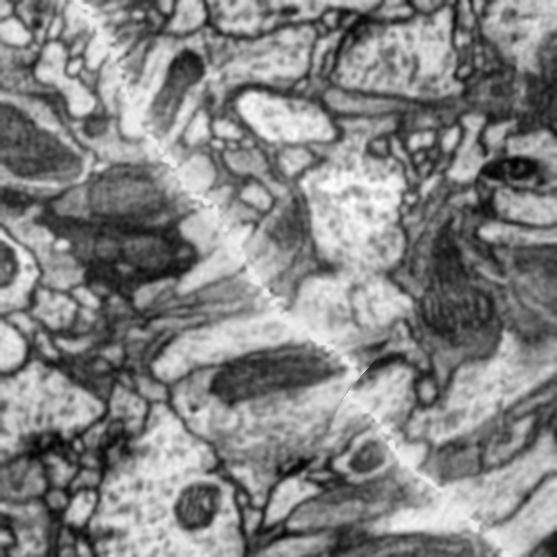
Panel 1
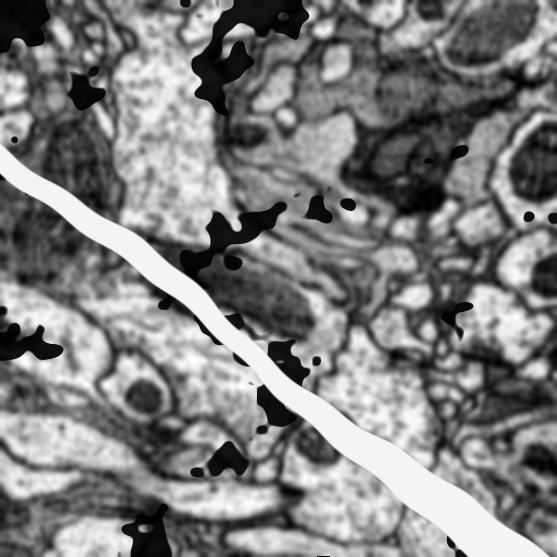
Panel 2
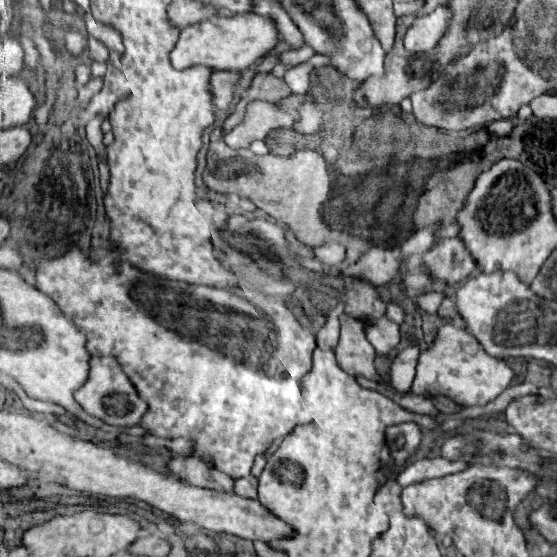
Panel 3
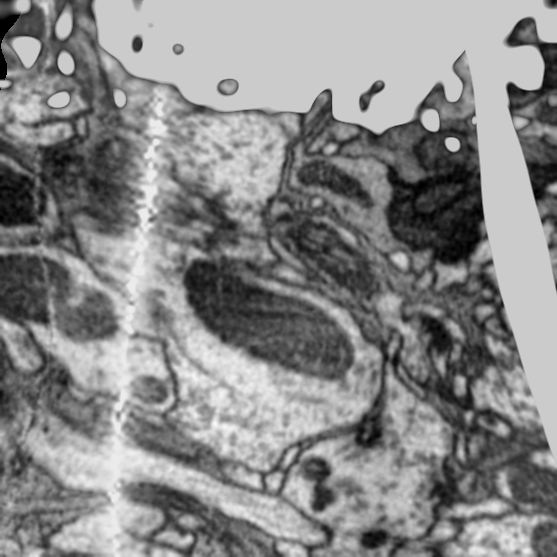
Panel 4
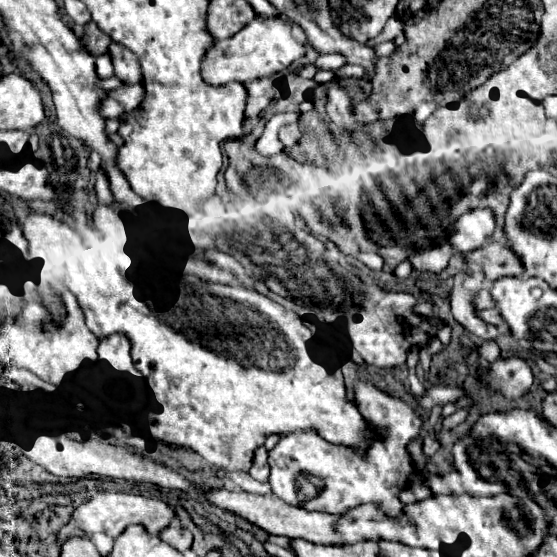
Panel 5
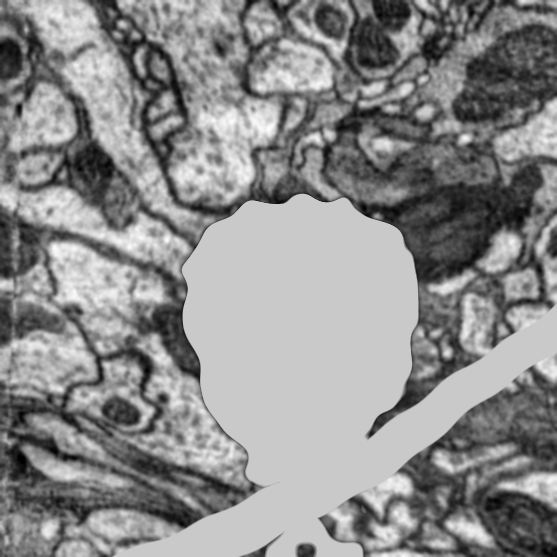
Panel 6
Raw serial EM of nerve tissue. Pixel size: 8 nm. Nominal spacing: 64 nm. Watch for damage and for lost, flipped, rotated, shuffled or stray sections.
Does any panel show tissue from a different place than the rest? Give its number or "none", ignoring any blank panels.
none

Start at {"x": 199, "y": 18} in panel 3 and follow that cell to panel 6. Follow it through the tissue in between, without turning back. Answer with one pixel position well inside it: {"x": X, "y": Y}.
{"x": 264, "y": 23}

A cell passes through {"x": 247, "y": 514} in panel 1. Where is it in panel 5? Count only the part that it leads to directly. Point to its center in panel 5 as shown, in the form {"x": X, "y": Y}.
{"x": 261, "y": 466}

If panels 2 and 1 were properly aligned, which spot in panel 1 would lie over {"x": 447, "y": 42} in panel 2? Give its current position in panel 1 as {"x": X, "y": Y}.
{"x": 73, "y": 157}

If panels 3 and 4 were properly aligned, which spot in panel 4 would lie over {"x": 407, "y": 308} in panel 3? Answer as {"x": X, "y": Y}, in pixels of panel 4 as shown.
{"x": 455, "y": 322}

